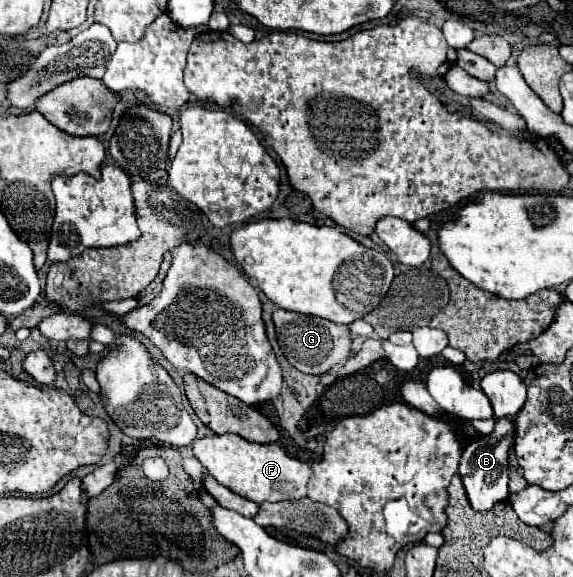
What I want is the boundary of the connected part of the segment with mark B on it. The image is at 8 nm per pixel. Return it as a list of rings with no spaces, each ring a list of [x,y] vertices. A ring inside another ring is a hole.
[[[498,419],[490,435],[482,435],[480,439],[474,439],[464,449],[458,473],[472,509],[488,511],[496,503],[508,497],[508,457],[512,445],[514,445],[514,423],[510,419]]]

